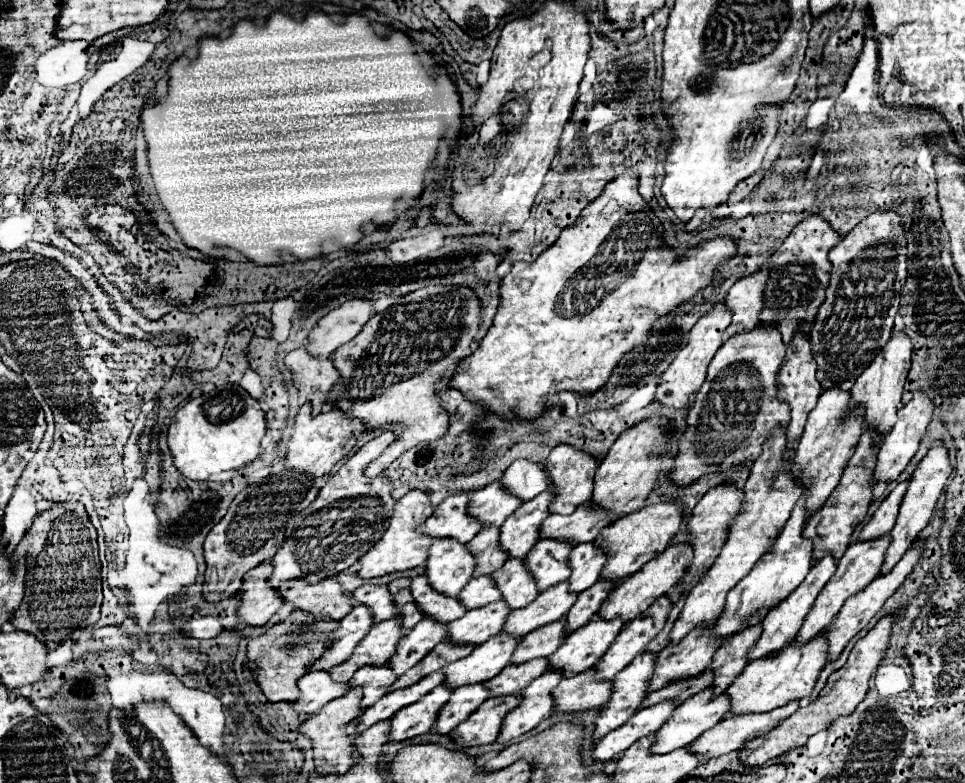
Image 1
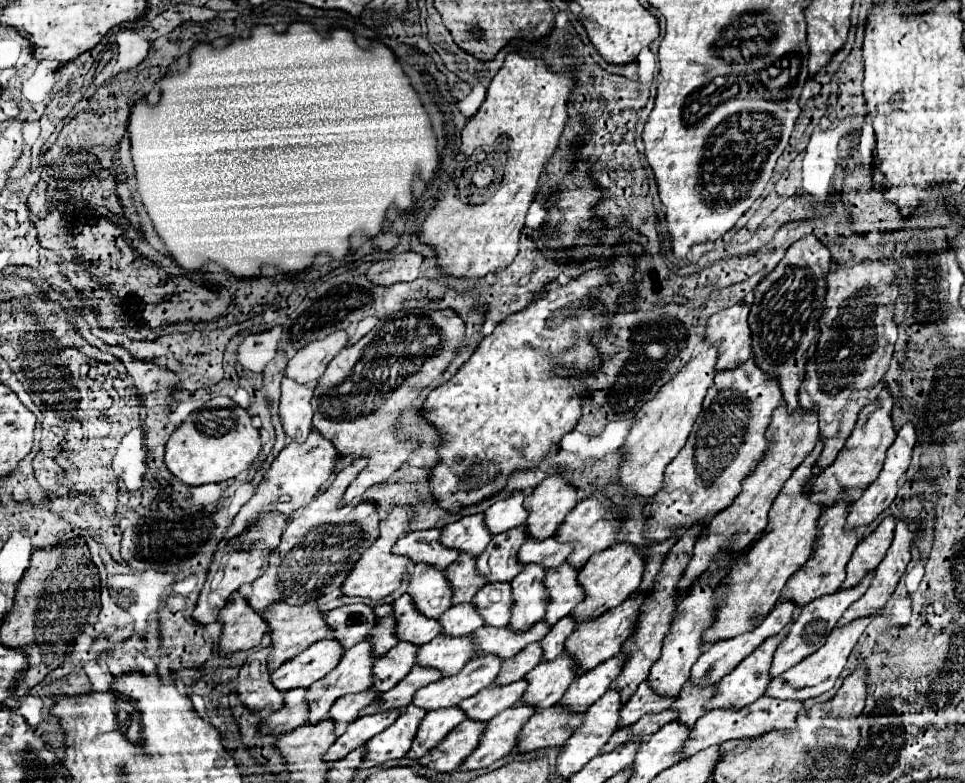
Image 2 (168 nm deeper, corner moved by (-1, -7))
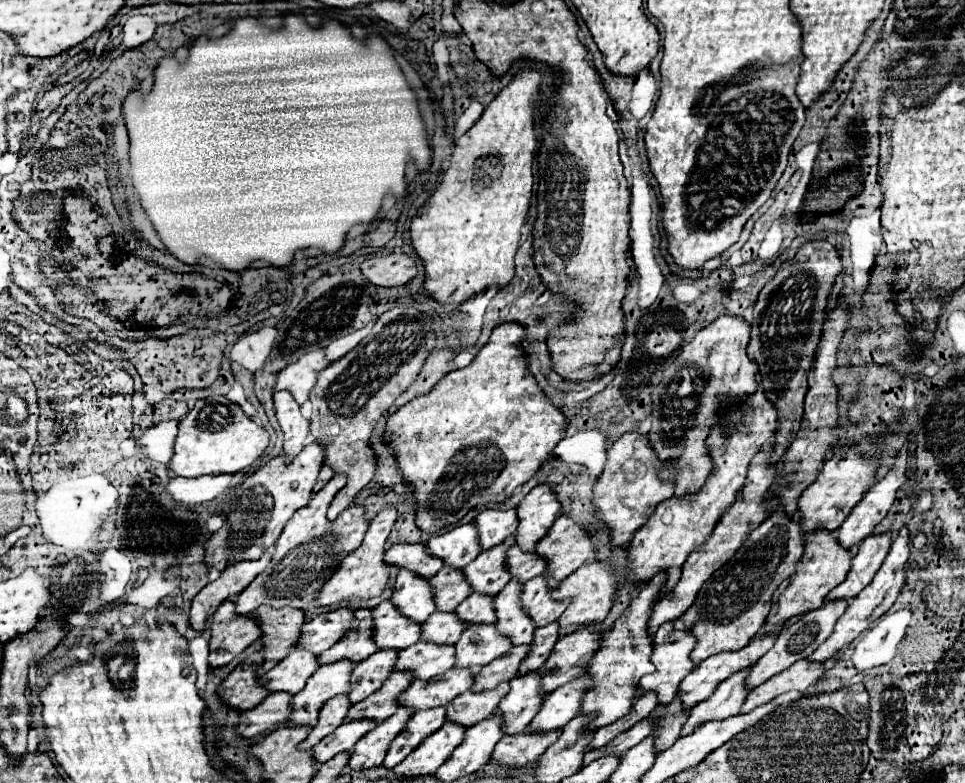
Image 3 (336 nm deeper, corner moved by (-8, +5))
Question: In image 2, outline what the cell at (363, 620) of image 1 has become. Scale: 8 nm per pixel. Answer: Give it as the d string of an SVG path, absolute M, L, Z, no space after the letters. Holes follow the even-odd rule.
M323 639L285 661L277 671L271 673L271 683L279 691L289 691L303 687L307 689L317 679L325 677L337 663L345 651L335 639Z

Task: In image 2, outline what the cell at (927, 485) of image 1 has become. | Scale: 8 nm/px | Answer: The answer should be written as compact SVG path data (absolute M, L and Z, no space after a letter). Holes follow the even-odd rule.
M897 521L895 527L895 539L887 551L887 555L883 557L883 561L879 563L873 583L869 585L869 589L865 591L865 595L861 599L857 599L841 617L841 623L837 623L837 627L843 627L845 623L851 623L853 619L859 617L873 617L879 615L879 611L885 607L885 603L889 601L889 597L893 595L901 575L905 573L907 563L911 561L911 545L917 537L917 531L911 529L911 523L905 521Z

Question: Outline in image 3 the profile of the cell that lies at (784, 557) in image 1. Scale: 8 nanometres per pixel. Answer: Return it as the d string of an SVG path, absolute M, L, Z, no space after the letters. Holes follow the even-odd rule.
M768 633L768 635L754 635L746 647L738 651L722 651L720 655L712 655L704 659L698 667L694 667L684 681L680 683L680 693L682 703L686 707L694 707L696 703L708 699L712 691L718 687L720 681L724 681L728 675L756 663L774 643L776 643L778 633Z

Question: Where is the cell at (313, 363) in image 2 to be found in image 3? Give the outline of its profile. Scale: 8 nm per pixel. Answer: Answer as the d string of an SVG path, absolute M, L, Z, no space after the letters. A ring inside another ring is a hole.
M326 349L310 351L310 353L302 355L296 363L292 363L280 371L274 391L280 391L280 389L290 391L294 395L294 399L302 405L308 399L308 393L314 387L318 373L322 369L326 369L328 365L330 363L326 359Z

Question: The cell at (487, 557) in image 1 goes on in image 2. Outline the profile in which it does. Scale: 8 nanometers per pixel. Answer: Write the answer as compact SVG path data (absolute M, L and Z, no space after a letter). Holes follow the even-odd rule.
M461 553L453 565L447 567L449 585L453 587L453 605L469 603L473 595L485 585L485 577L481 577L475 569L475 559L471 555Z

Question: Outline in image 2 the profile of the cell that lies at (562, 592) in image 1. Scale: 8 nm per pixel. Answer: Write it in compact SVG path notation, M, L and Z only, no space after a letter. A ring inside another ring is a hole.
M543 621L535 623L525 633L515 633L509 627L481 627L481 631L475 631L473 645L477 655L499 655L499 659L509 659L517 655L525 645L539 641L551 627Z

